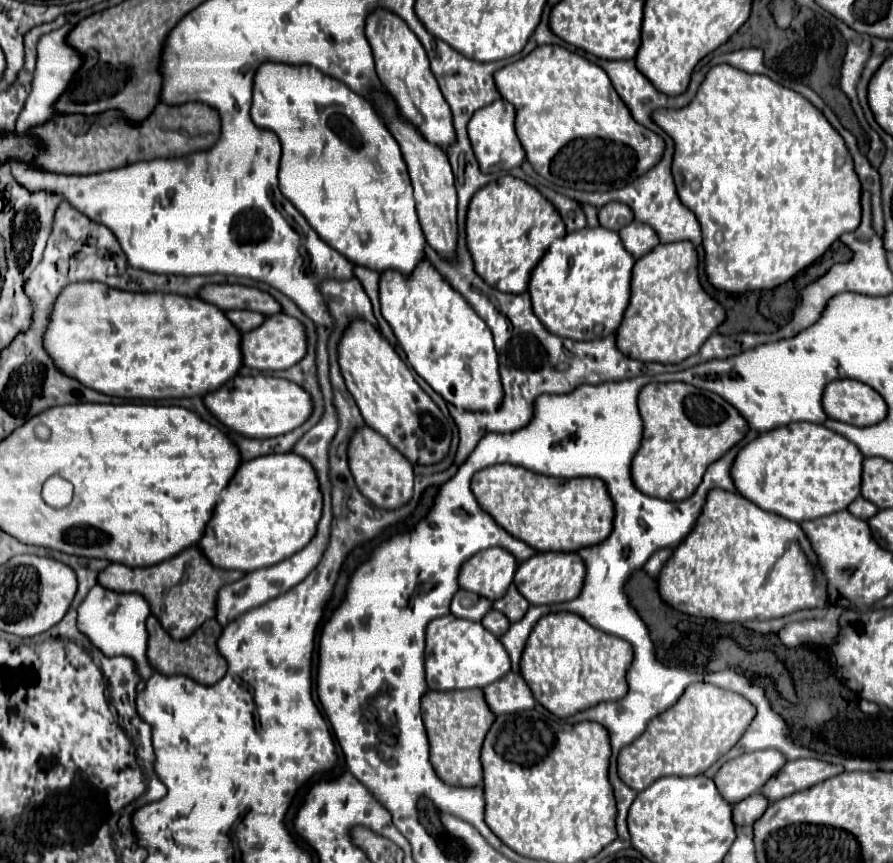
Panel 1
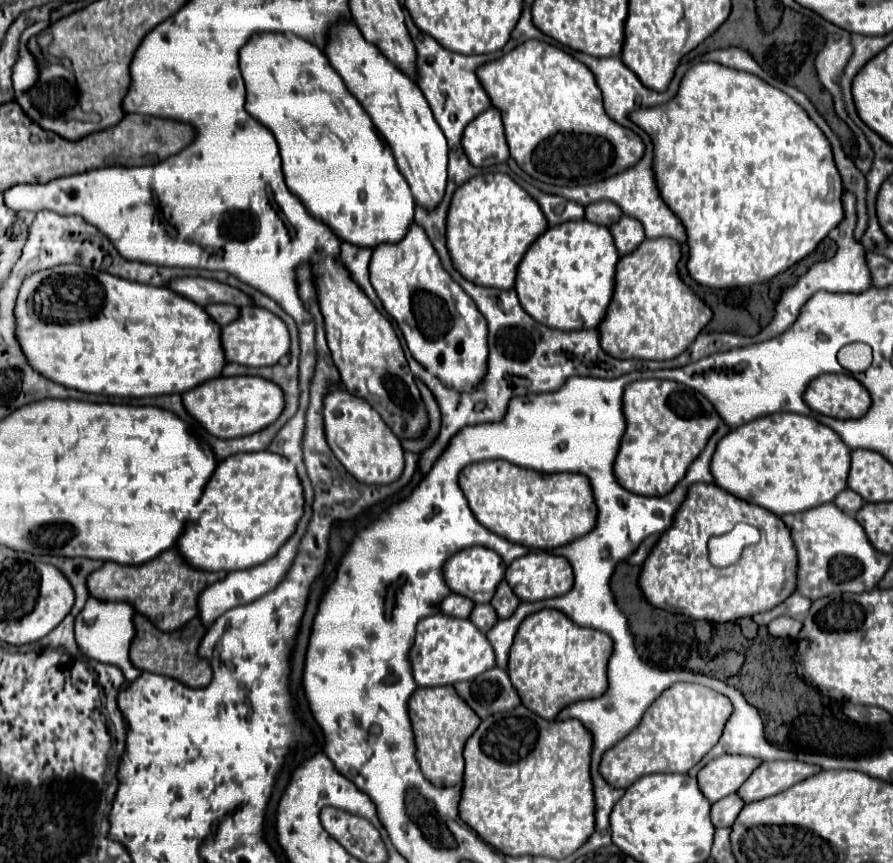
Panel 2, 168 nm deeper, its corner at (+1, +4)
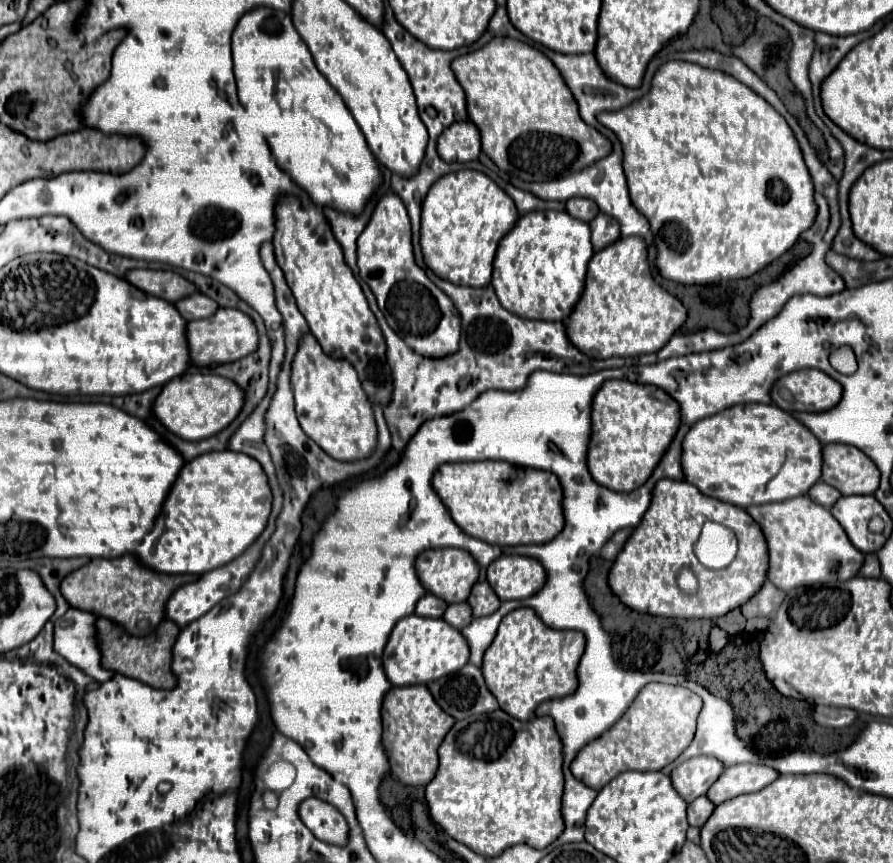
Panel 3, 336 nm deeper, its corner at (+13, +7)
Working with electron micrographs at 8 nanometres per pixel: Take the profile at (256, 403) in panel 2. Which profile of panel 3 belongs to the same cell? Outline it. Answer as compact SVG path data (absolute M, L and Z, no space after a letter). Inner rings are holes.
M187 373L163 387L159 397L155 399L153 413L167 429L171 429L181 439L201 441L223 431L241 413L243 405L245 393L243 389L239 389L239 385L235 385L235 381L227 381L227 377L219 375Z

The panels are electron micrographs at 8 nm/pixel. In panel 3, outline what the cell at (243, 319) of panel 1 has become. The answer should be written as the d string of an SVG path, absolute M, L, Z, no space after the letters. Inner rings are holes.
M193 293L191 297L185 297L183 301L177 301L175 307L179 309L179 313L187 321L195 321L195 319L211 317L211 313L215 313L219 305L213 299L209 299L207 295L203 295L203 293Z

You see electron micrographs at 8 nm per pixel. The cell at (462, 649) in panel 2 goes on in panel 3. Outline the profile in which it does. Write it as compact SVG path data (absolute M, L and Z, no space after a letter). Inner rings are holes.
M421 615L403 617L395 625L383 653L387 679L395 687L431 683L443 675L459 671L467 663L469 663L469 643L461 635L461 631L451 627L445 619L433 619L433 617L421 617Z

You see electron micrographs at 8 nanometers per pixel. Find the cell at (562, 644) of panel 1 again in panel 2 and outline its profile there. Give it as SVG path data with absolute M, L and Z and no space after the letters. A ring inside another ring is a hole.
M545 608L535 614L529 614L521 622L509 652L507 674L521 698L521 704L525 708L531 708L531 712L535 712L537 716L543 716L545 720L553 720L559 714L559 710L563 710L565 706L577 700L597 698L607 690L607 660L611 656L611 648L613 648L613 642L605 632L581 628L573 624L567 616L563 616L563 612Z

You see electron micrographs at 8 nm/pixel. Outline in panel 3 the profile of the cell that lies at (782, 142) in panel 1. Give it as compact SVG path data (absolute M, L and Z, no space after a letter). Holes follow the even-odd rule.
M667 61L665 65L657 69L653 77L653 87L645 97L641 97L639 101L633 101L631 105L619 111L603 111L599 113L597 119L605 127L609 127L623 145L623 153L625 153L623 167L625 167L625 175L629 183L629 195L631 195L631 201L637 205L637 209L651 223L651 231L655 235L655 245L659 251L657 267L665 279L671 279L683 285L707 285L707 283L723 281L723 279L751 277L753 273L761 271L765 265L779 259L799 239L799 235L813 225L817 217L817 205L813 197L815 193L813 179L805 165L801 147L793 135L793 129L763 97L759 97L759 93L755 93L753 89L749 89L747 85L743 85L741 81L737 81L735 77L723 71L707 69L689 61Z

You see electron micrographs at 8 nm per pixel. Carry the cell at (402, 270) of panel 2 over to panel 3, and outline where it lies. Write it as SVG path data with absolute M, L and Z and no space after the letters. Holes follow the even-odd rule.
M395 193L383 195L365 231L357 239L357 267L361 279L379 301L389 327L419 355L443 359L459 351L461 315L451 299L415 263L413 233L405 205Z

